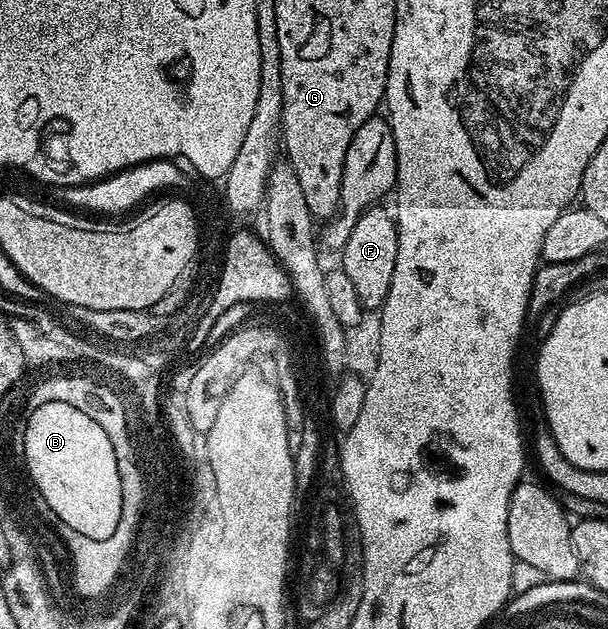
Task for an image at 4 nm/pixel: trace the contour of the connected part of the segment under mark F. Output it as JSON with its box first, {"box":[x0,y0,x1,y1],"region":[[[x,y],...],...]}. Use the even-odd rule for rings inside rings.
{"box":[340,207,398,310],"region":[[[371,207],[364,210],[356,227],[352,227],[352,235],[348,235],[348,243],[340,251],[340,267],[352,279],[352,287],[356,287],[358,301],[363,310],[381,310],[386,301],[388,287],[392,287],[392,271],[396,271],[396,251],[398,250],[398,222],[395,214],[383,207]]]}

